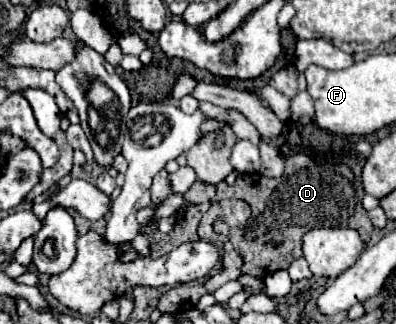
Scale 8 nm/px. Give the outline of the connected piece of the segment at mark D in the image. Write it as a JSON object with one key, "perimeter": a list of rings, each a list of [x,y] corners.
{"perimeter":[[[304,152],[288,158],[286,170],[280,178],[238,174],[232,186],[226,184],[226,198],[244,200],[252,208],[252,216],[246,226],[240,228],[240,238],[234,238],[234,248],[244,260],[242,270],[250,276],[268,276],[276,270],[288,268],[292,260],[302,256],[302,234],[314,226],[348,226],[358,230],[364,242],[368,242],[372,234],[372,222],[362,206],[362,184],[356,182],[354,172],[346,164],[330,164],[330,168],[316,164]]]}

